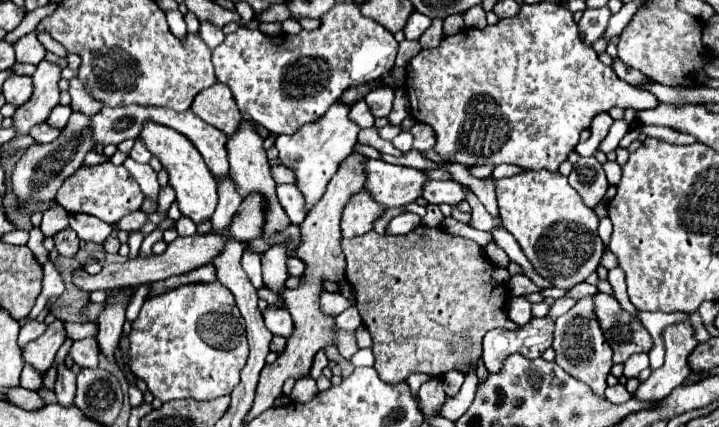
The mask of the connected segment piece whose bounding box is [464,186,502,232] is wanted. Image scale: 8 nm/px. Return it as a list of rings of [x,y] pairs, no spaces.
[[[464,186],[464,192],[466,192],[468,204],[470,204],[470,208],[472,208],[472,212],[470,212],[472,218],[470,218],[468,226],[472,226],[472,228],[476,228],[476,230],[484,230],[484,232],[490,232],[490,230],[494,230],[494,228],[502,228],[502,220],[490,216],[490,214],[486,212],[486,208],[480,204],[480,200],[478,200],[466,186]]]

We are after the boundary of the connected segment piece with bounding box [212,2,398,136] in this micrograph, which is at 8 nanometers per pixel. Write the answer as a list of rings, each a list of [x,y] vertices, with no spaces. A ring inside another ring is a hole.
[[[348,2],[348,4],[334,4],[334,6],[330,8],[330,12],[326,12],[326,14],[320,18],[320,26],[318,26],[316,30],[302,30],[302,32],[298,32],[298,34],[284,34],[284,32],[282,32],[282,34],[270,38],[270,36],[264,36],[260,30],[238,28],[234,34],[228,34],[220,46],[214,48],[214,52],[212,52],[212,64],[214,64],[214,70],[216,70],[216,80],[218,80],[220,84],[226,84],[226,86],[230,88],[230,92],[232,92],[232,96],[234,96],[234,100],[236,100],[240,112],[242,112],[248,120],[254,120],[254,122],[258,122],[260,126],[268,128],[272,134],[280,136],[280,134],[294,134],[294,132],[296,132],[298,128],[302,128],[304,124],[318,120],[318,118],[342,96],[342,92],[344,92],[346,88],[358,86],[358,84],[366,84],[366,82],[372,82],[372,80],[376,80],[376,78],[388,74],[388,72],[394,68],[396,52],[398,52],[398,42],[394,40],[394,36],[392,36],[384,26],[380,26],[378,22],[374,22],[374,20],[362,16],[358,4]]]

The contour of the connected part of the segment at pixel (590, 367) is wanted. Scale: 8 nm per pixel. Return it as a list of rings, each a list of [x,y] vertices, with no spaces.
[[[590,296],[578,300],[570,312],[556,318],[552,348],[556,350],[558,366],[562,366],[574,378],[586,382],[598,396],[604,396],[606,376],[612,368],[612,350],[602,334],[602,328],[598,326],[598,318],[594,318],[594,300]]]

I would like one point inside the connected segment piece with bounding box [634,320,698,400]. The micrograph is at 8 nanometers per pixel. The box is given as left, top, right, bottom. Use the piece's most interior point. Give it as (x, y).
(679, 341)

